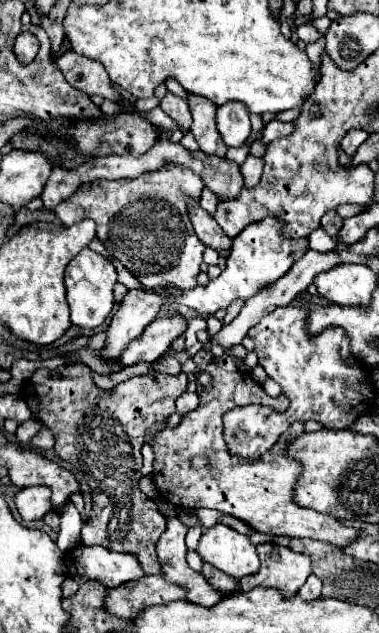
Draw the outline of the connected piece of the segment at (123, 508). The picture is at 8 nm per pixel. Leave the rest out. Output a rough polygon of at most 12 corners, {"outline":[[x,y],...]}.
{"outline":[[82,363],[26,381],[54,451],[92,487],[84,545],[160,573],[166,517],[144,433],[186,393],[148,373],[112,391]]}

